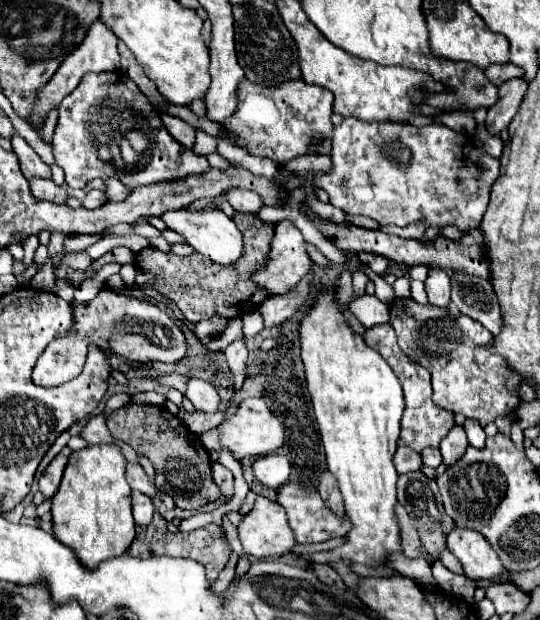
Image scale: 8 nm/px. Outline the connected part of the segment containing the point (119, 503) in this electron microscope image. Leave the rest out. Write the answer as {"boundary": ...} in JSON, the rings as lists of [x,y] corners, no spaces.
{"boundary":[[[115,443],[89,445],[81,451],[73,451],[63,473],[59,491],[55,493],[53,507],[53,535],[61,543],[69,545],[79,561],[87,567],[97,567],[99,561],[117,557],[127,551],[135,539],[131,487],[125,479],[127,459]]]}

